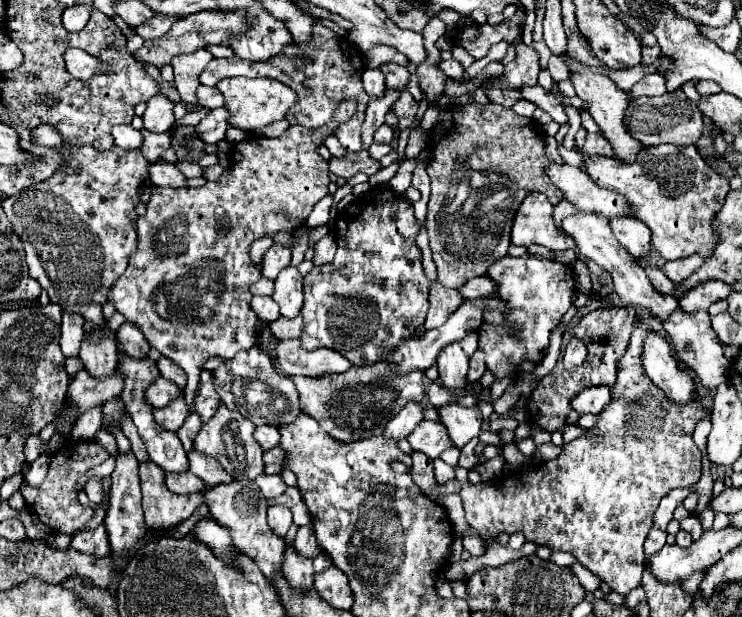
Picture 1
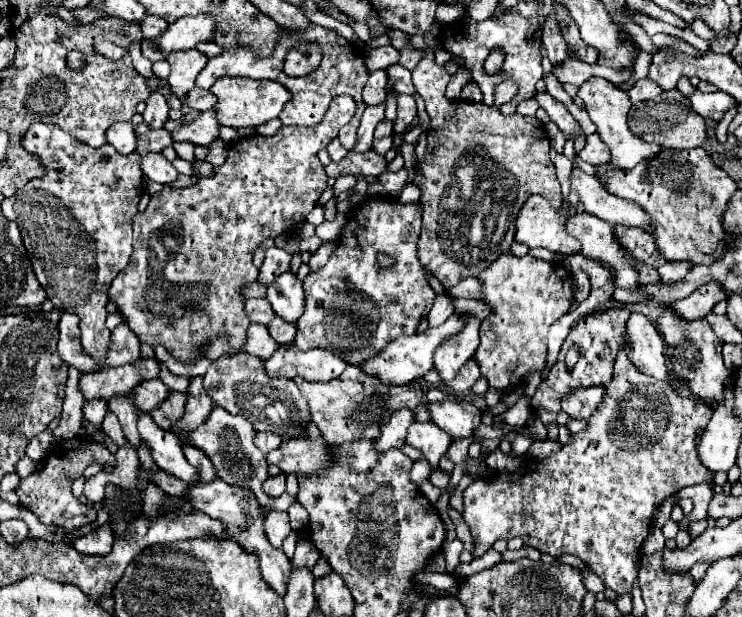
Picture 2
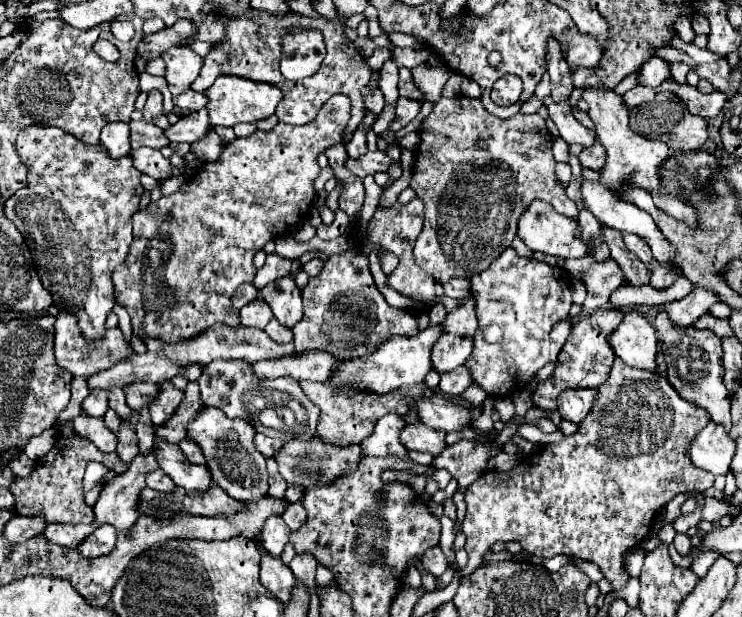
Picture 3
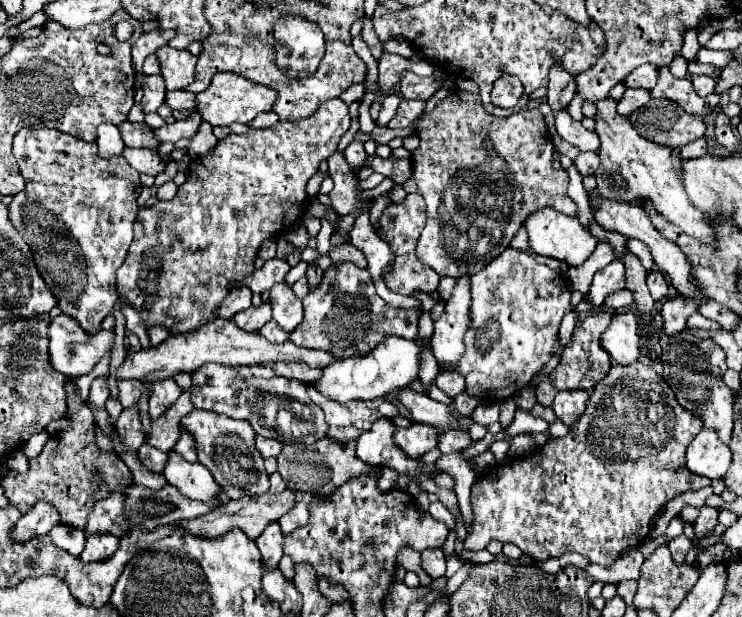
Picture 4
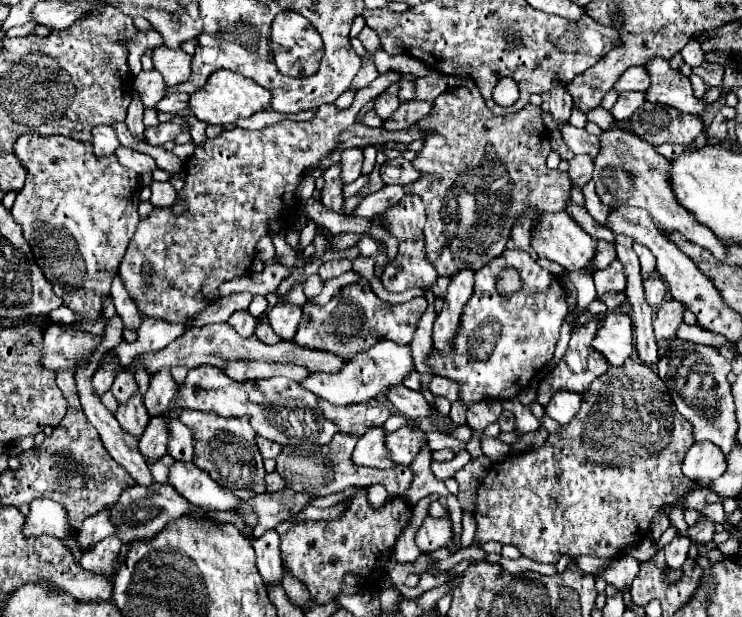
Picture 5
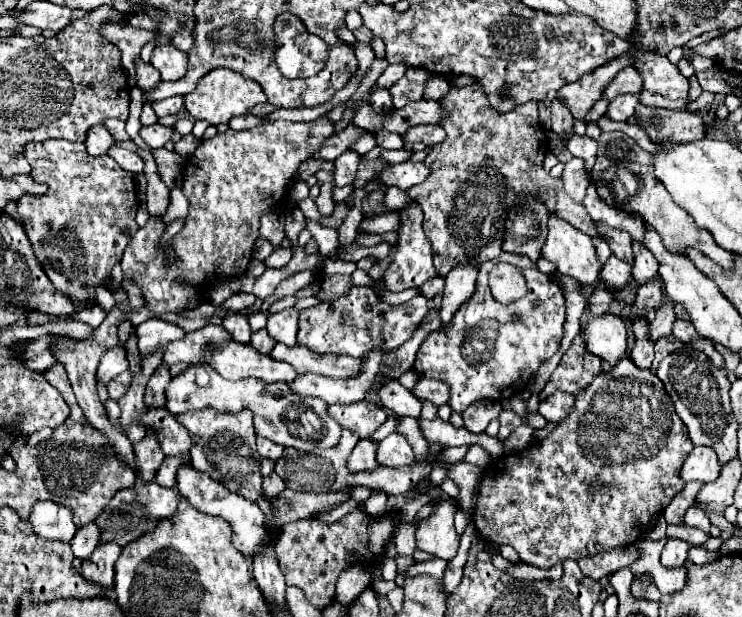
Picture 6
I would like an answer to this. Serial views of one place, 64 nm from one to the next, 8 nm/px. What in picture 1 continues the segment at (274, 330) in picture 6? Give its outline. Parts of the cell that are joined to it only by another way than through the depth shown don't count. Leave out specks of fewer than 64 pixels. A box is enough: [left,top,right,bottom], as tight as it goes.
[272,266,304,318]

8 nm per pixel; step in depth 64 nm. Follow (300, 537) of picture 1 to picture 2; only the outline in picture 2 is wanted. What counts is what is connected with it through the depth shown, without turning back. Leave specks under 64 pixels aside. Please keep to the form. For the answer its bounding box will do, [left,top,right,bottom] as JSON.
[290,532,320,568]

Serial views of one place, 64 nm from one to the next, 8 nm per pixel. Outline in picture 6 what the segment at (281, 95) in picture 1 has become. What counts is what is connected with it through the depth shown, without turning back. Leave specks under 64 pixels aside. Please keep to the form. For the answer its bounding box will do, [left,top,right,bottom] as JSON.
[184,68,266,126]

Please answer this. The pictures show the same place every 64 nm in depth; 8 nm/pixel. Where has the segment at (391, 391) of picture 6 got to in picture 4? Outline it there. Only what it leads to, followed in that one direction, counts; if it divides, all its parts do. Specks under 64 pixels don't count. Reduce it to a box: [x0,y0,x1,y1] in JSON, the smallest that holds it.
[396,388,452,426]

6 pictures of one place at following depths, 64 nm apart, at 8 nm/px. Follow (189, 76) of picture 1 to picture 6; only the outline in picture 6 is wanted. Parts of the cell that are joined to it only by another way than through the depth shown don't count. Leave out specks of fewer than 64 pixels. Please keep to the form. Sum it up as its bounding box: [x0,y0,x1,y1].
[150,44,188,80]

